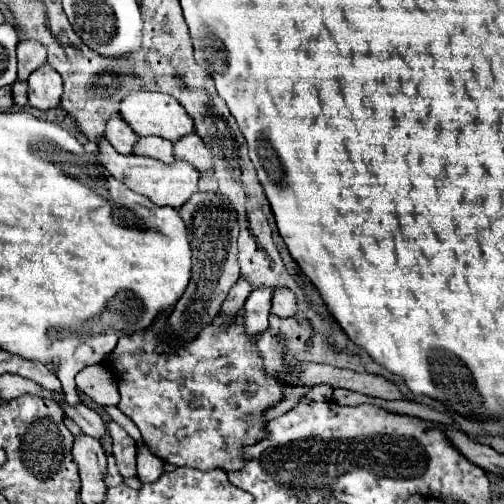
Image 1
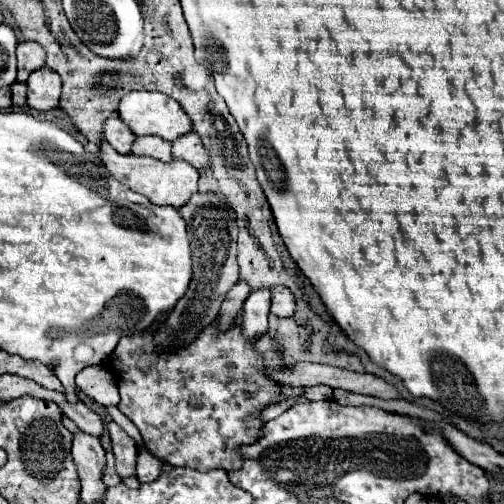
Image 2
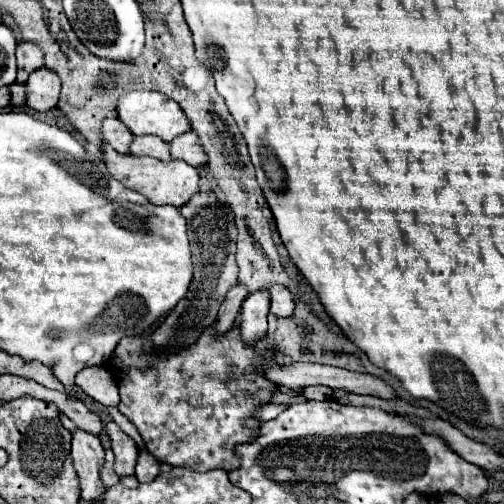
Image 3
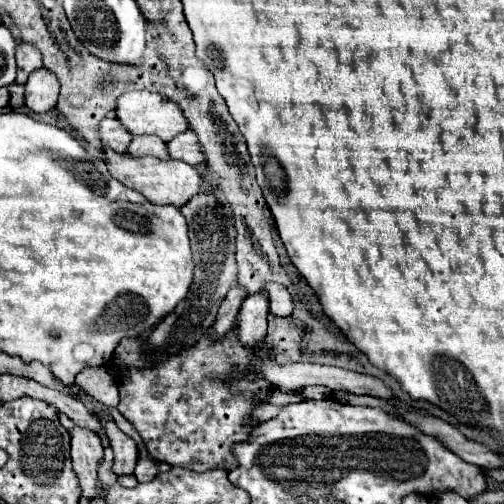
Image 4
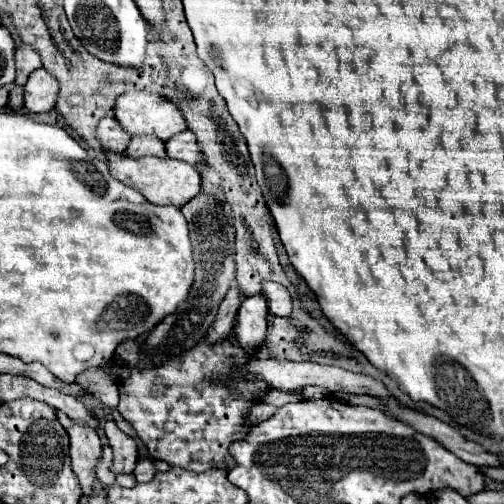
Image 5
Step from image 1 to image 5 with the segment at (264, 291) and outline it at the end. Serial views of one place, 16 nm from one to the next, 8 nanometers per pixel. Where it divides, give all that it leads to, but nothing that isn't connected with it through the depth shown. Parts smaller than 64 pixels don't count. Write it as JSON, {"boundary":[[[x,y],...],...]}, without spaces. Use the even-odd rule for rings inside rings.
{"boundary":[[[262,294],[246,298],[238,308],[234,336],[236,342],[250,354],[254,354],[264,344],[266,316],[268,316],[268,306]]]}

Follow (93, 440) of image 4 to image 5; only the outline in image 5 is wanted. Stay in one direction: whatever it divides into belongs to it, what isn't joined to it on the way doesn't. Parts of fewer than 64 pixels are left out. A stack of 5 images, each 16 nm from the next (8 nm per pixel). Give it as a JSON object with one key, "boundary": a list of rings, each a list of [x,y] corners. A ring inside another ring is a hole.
{"boundary":[[[72,424],[66,428],[68,438],[70,438],[70,458],[72,458],[72,470],[76,472],[84,496],[90,496],[92,492],[92,482],[94,482],[94,466],[96,460],[100,458],[100,438],[94,428],[82,426],[82,424]]]}

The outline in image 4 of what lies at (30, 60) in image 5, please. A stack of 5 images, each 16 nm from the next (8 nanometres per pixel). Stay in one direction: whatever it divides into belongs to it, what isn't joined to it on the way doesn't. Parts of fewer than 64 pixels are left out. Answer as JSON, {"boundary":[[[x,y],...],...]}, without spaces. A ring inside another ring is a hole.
{"boundary":[[[20,44],[16,48],[16,66],[18,66],[16,84],[26,84],[30,72],[34,72],[36,68],[42,66],[42,56],[40,56],[40,52],[34,46]]]}

